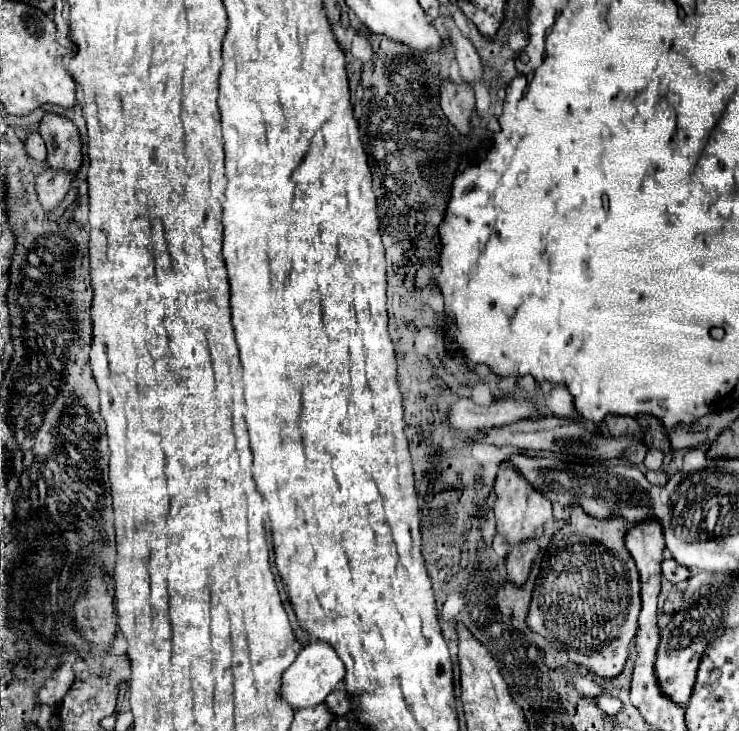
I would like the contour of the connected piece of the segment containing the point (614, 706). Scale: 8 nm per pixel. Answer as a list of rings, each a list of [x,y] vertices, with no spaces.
[[[598,695],[590,699],[594,705],[598,705],[606,715],[616,715],[622,709],[622,703],[610,695]]]

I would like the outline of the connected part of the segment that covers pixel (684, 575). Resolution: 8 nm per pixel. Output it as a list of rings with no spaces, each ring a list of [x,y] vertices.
[[[664,559],[662,561],[662,575],[674,585],[680,581],[686,581],[690,577],[688,569],[684,565],[680,565],[676,559]]]

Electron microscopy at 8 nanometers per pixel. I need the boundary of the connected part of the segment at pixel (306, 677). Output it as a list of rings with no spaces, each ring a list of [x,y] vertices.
[[[312,639],[308,645],[304,645],[304,649],[300,649],[296,661],[282,675],[284,699],[296,709],[318,705],[326,699],[328,693],[336,691],[342,685],[344,675],[346,675],[346,665],[334,653],[334,647],[330,647],[330,643],[326,643],[326,641]]]

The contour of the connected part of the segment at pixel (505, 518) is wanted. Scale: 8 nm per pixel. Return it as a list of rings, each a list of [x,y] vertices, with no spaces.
[[[504,461],[498,469],[498,477],[494,483],[494,493],[498,495],[498,501],[494,503],[494,513],[496,513],[496,531],[508,541],[524,541],[530,537],[538,535],[538,529],[544,527],[548,521],[552,521],[552,503],[550,499],[534,489],[522,475],[520,471],[512,465],[512,461]]]

